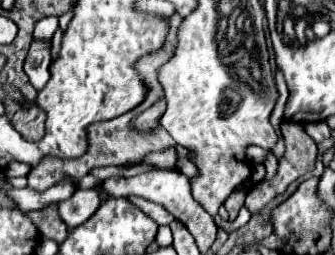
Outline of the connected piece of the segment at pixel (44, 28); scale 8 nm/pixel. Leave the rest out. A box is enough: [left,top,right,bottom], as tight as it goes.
[35,17,59,43]

